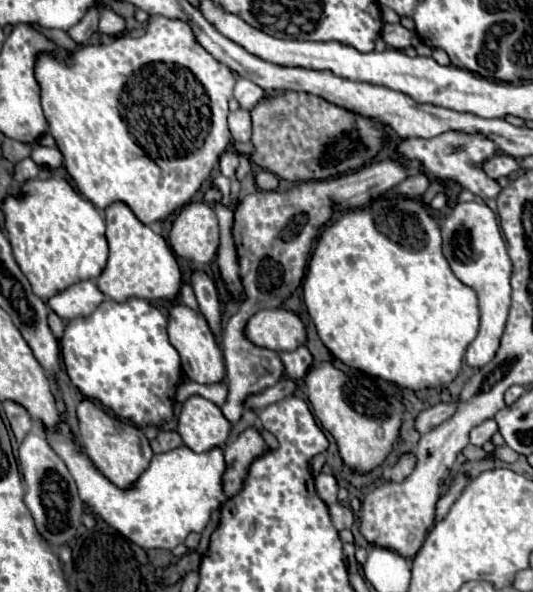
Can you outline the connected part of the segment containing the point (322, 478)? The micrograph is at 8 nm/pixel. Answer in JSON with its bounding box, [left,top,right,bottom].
[315,473,339,506]

